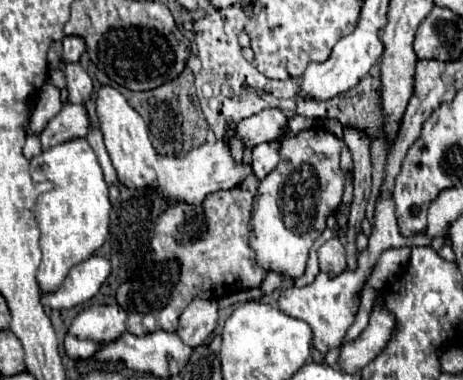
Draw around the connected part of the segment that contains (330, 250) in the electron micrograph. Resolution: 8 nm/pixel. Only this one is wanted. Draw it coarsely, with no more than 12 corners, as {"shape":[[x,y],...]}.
{"shape":[[334,237],[318,249],[320,271],[346,271],[346,249]]}

